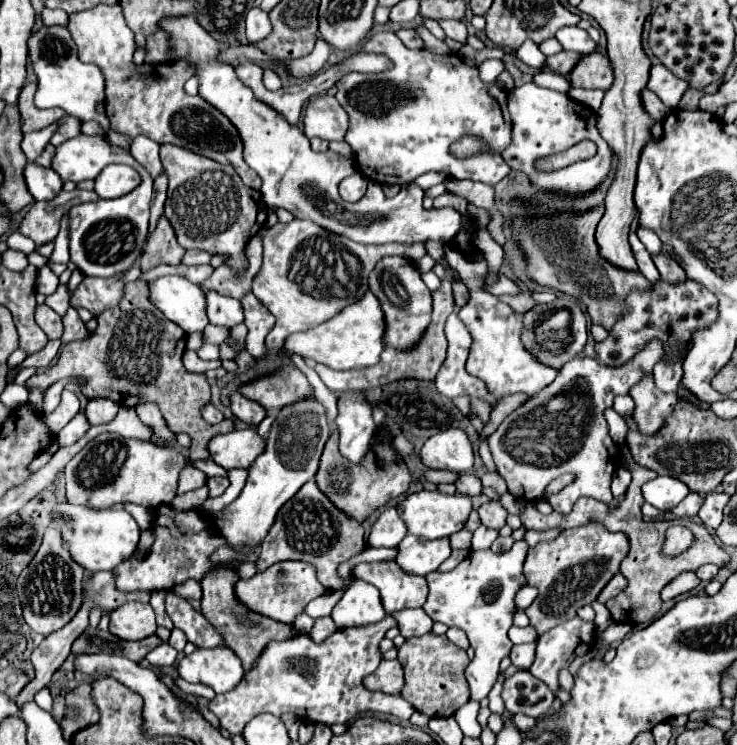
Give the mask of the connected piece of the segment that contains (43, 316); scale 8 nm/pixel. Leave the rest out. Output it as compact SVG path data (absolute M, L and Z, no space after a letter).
M41 304L35 310L35 320L41 326L41 330L49 336L50 340L60 339L63 334L63 324L61 324L61 316L55 314L49 306Z

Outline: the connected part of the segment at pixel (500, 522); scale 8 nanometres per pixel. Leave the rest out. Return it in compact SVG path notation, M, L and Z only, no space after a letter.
M487 502L477 512L479 512L479 518L481 518L483 526L493 528L493 530L501 530L505 526L507 512L503 510L503 506L499 502Z

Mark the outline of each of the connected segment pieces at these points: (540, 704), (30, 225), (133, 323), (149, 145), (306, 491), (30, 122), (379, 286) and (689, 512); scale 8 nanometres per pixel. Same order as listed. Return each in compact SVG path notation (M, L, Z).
M523 670L513 674L503 684L503 702L511 714L523 712L533 718L541 718L553 704L553 692L541 680L537 680L531 672Z
M73 190L69 194L67 192L61 192L61 194L65 196L63 202L57 196L53 200L47 200L47 202L35 202L19 226L19 232L23 236L29 236L37 246L55 240L55 236L59 232L61 218L75 204L97 200L97 194L87 192L87 190Z
M131 282L125 286L123 298L117 306L107 308L97 318L97 328L89 340L69 342L61 348L57 362L43 372L31 376L27 386L47 390L51 384L69 378L81 376L87 378L87 386L81 392L91 398L111 398L121 406L137 406L143 402L157 402L161 414L173 432L185 432L191 436L189 456L191 460L209 458L205 444L215 434L225 434L233 430L231 420L223 420L217 426L211 426L203 420L201 408L210 403L211 389L203 374L191 374L183 368L181 356L185 352L187 334L167 320L151 302L149 302L147 282Z
M135 136L131 140L131 156L147 168L147 172L155 178L163 168L159 160L159 144L149 140L147 136Z
M309 480L301 486L301 492L297 492L297 496L293 496L293 500L289 500L289 504L281 508L281 512L277 512L277 520L273 522L261 544L257 566L259 570L267 570L275 562L283 560L311 562L317 568L317 580L325 588L337 590L351 584L337 578L337 566L353 554L359 554L363 548L363 528L359 524L353 524L353 520L349 520L349 516L345 516L343 512L337 512L329 498L317 488L315 480Z
M29 82L23 86L21 94L19 94L19 114L21 114L21 130L23 134L27 132L35 132L35 130L43 130L45 126L49 126L51 122L59 120L65 112L61 112L61 108L49 108L49 110L37 110L33 106L33 92L35 92L37 84Z
M401 256L381 258L369 274L369 290L375 294L385 314L385 346L399 352L415 348L431 324L431 292L423 284L415 264Z
M691 492L691 494L689 494L681 504L677 504L677 508L673 508L671 512L673 512L673 516L677 516L677 518L693 518L693 516L699 512L701 504L703 504L703 496Z

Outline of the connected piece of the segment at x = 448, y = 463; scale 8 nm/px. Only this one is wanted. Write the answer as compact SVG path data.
M447 428L431 436L419 450L419 460L431 470L451 470L463 474L473 466L473 448L461 428Z

